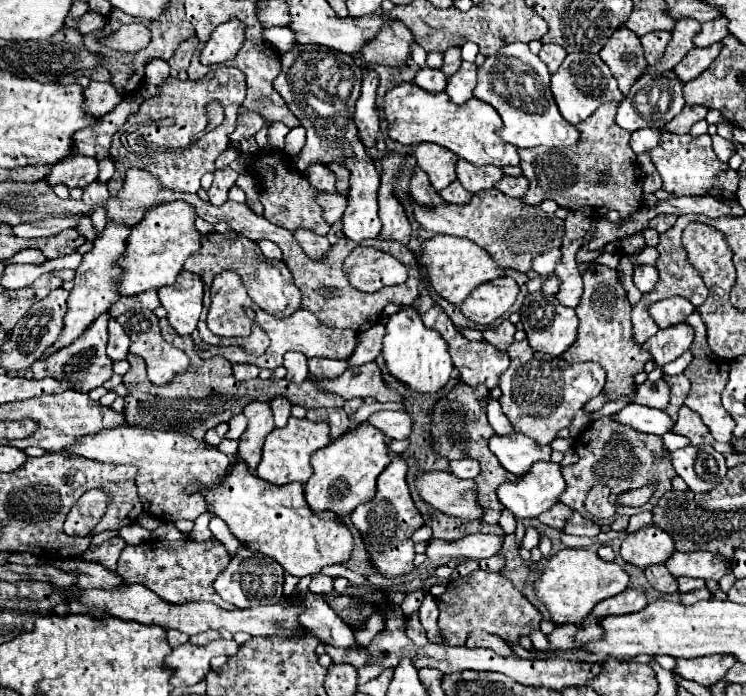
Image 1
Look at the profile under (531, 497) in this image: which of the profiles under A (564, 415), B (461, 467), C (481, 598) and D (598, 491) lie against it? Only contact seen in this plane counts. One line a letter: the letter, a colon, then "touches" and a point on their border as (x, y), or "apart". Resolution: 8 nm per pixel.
A: apart
B: apart
C: apart
D: apart

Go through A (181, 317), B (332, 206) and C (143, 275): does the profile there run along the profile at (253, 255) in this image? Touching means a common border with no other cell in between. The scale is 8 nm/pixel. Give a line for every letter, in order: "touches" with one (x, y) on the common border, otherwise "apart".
A: touches (198, 275)
B: apart
C: touches (193, 253)

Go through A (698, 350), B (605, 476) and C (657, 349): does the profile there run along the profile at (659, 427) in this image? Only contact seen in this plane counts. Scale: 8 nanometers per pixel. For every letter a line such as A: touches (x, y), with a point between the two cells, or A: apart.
A: apart
B: touches (634, 428)
C: apart

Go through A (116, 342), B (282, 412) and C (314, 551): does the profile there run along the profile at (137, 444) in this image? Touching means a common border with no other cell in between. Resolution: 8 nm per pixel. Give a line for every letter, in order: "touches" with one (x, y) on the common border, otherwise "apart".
A: apart
B: apart
C: touches (205, 485)

